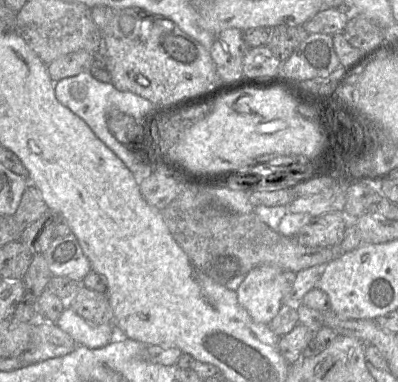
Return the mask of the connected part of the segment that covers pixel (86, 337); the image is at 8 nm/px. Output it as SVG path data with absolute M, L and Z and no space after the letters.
M68 306L56 325L67 333L77 345L92 349L104 347L118 336L113 323L91 326Z

